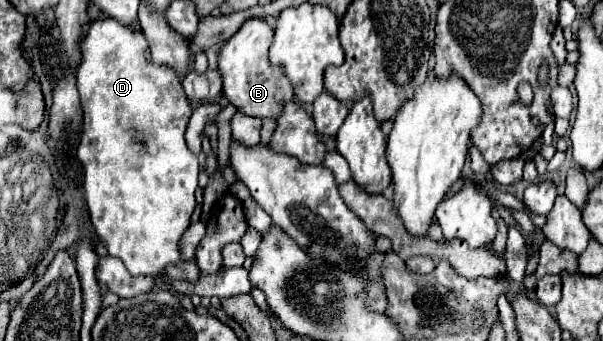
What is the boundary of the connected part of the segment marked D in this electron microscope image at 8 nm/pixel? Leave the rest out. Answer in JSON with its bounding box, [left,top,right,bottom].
[76,17,200,277]

